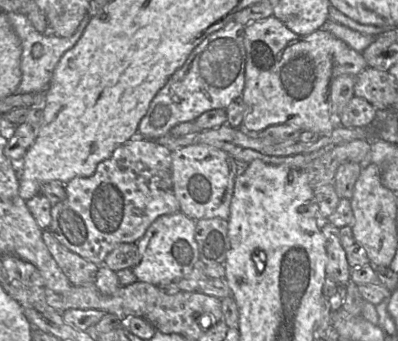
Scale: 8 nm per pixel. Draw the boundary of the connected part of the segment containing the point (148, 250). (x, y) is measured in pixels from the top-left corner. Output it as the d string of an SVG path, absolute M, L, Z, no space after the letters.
M178 211L158 217L137 241L136 264L132 268L138 281L155 286L176 282L189 274L200 259L195 239L196 221Z

